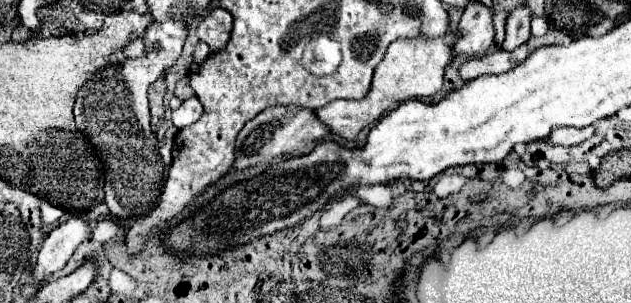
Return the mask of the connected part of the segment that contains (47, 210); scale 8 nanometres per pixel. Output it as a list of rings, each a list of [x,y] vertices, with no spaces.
[[[43,203],[41,205],[41,219],[43,223],[55,223],[59,217],[63,215],[63,211],[51,203]]]

